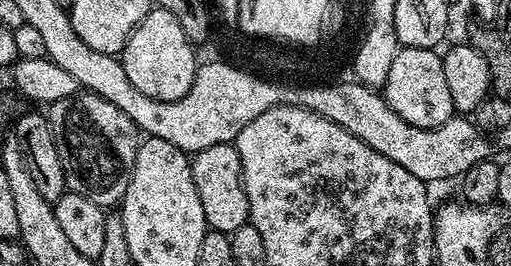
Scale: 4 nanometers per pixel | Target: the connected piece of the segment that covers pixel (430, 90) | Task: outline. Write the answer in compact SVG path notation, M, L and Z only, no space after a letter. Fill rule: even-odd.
M408 46L399 49L397 56L393 56L393 64L383 82L381 93L389 108L393 108L401 120L409 120L409 124L417 128L437 128L456 113L453 96L449 96L445 80L443 59L435 50Z

